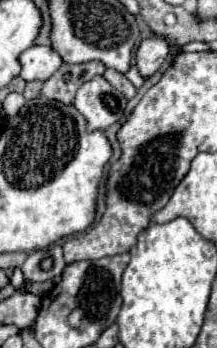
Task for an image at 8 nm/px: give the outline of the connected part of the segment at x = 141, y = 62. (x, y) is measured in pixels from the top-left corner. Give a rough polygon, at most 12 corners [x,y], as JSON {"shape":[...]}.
{"shape":[[164,37],[144,39],[136,51],[136,67],[152,77],[170,53]]}

